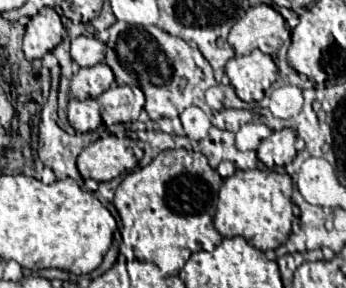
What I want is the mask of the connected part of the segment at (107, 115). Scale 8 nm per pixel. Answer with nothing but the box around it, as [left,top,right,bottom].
[97,85,145,124]

